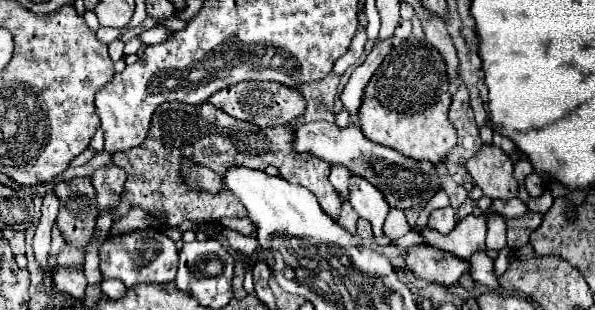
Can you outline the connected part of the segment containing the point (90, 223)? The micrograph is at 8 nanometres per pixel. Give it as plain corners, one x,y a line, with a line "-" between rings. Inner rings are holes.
72,178
68,182
58,182
54,194
60,202
60,214
56,224
62,230
66,242
82,248
90,242
96,230
96,190
90,178

